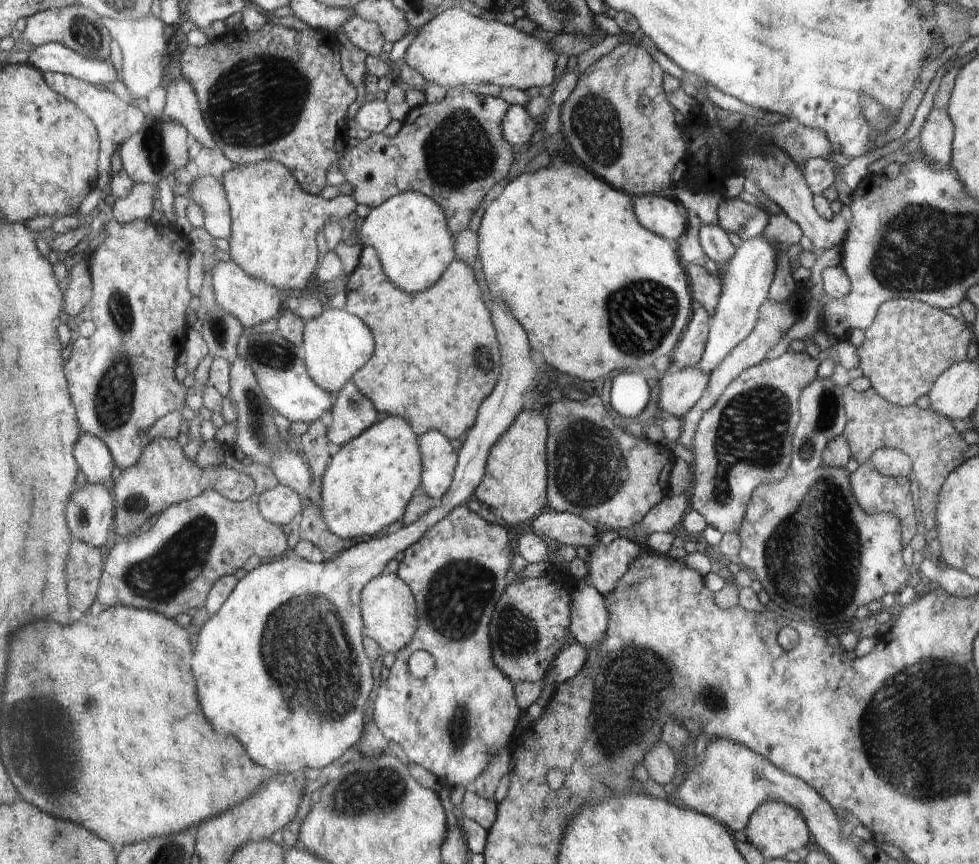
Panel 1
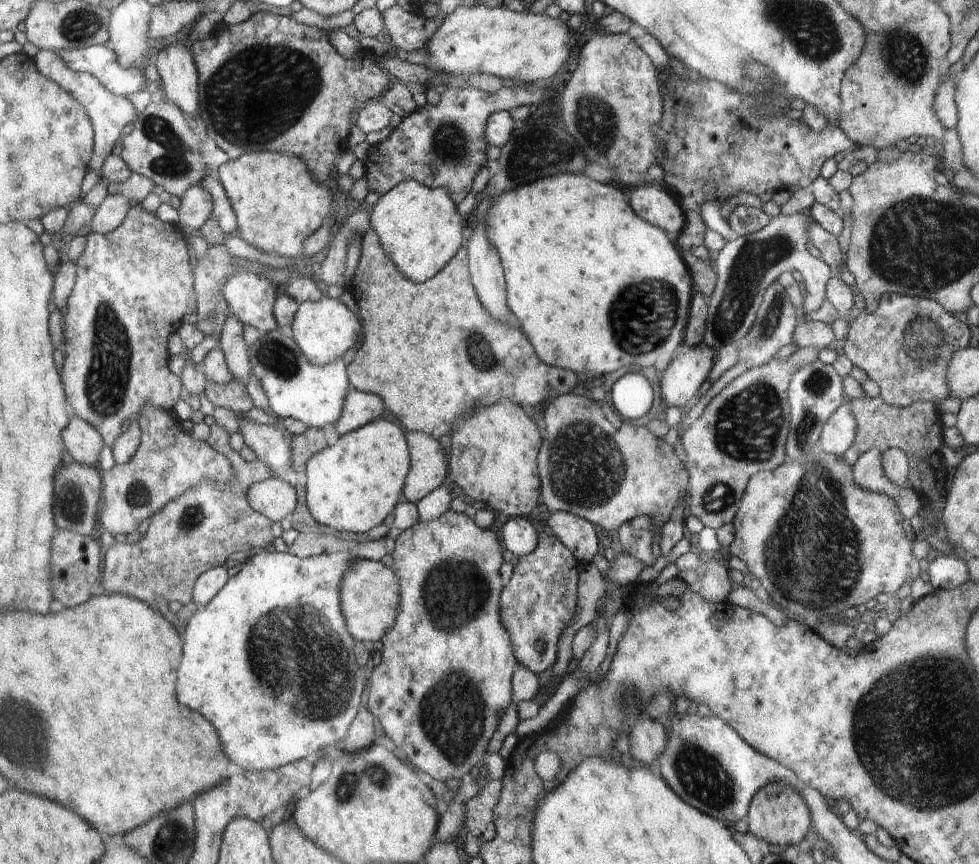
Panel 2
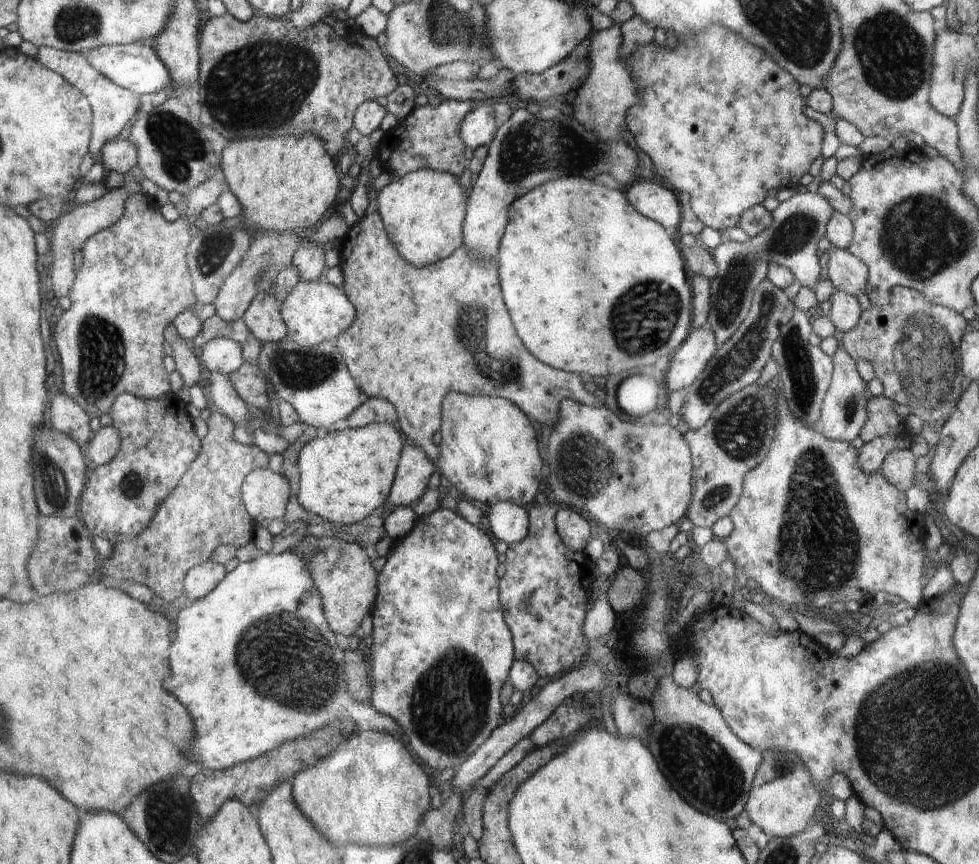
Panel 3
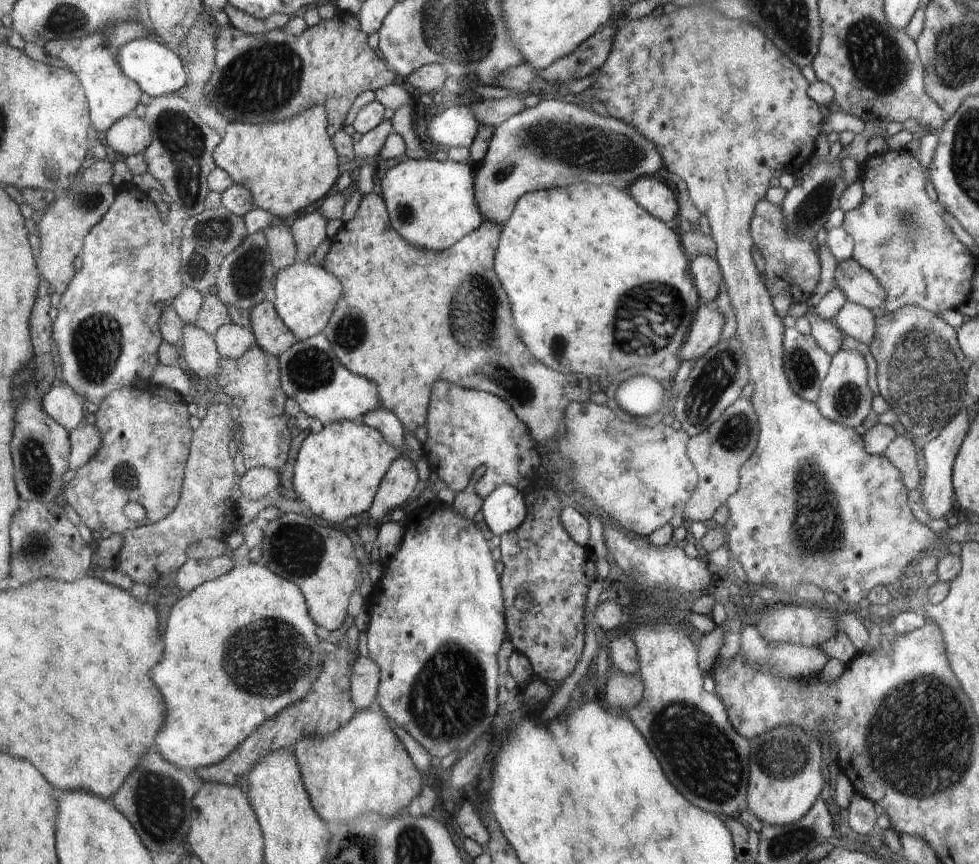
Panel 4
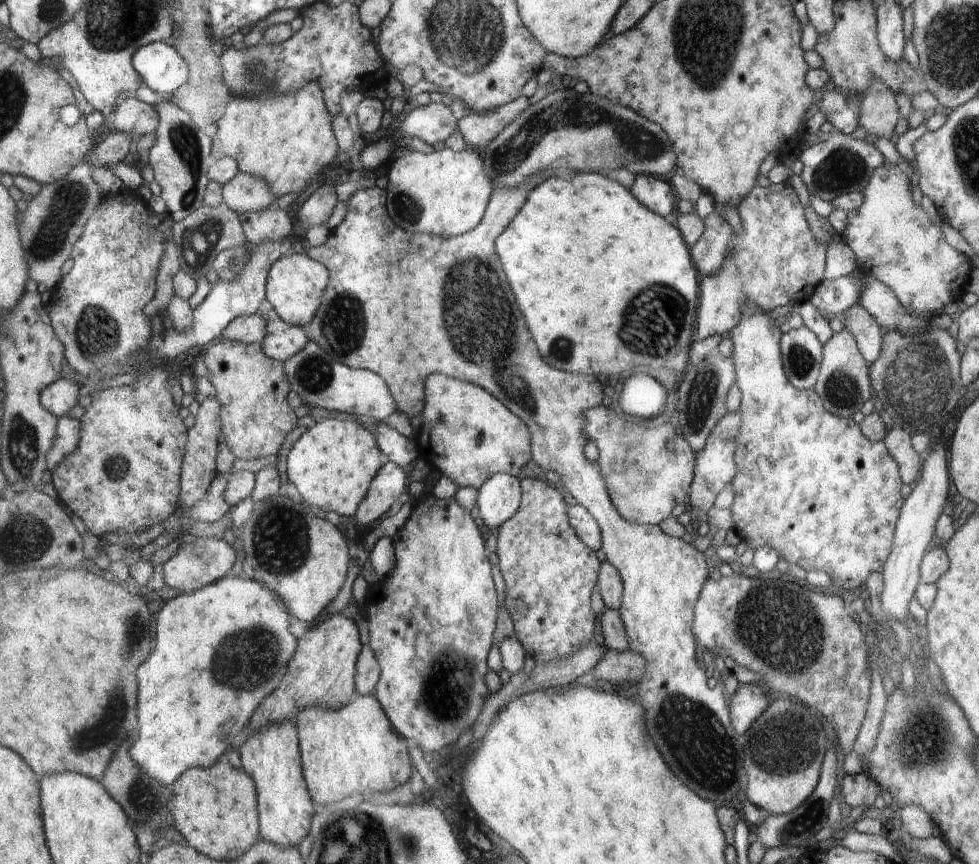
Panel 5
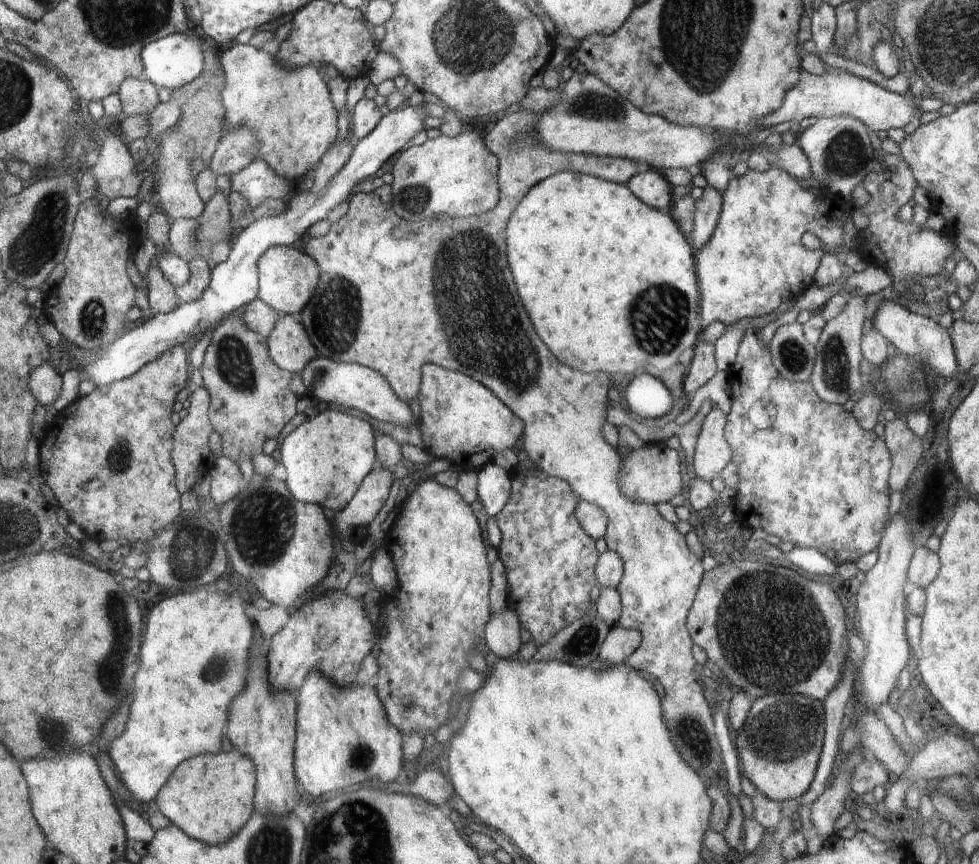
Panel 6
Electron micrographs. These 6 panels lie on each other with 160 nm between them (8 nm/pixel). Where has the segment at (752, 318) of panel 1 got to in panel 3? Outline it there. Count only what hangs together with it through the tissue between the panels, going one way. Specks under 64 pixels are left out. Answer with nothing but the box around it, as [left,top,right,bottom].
[707,192,833,347]

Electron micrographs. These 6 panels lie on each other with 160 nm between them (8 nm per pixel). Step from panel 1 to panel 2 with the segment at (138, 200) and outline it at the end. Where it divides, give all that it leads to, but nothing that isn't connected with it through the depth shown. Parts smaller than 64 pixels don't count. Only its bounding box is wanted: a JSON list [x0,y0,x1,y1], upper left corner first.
[87,194,133,235]

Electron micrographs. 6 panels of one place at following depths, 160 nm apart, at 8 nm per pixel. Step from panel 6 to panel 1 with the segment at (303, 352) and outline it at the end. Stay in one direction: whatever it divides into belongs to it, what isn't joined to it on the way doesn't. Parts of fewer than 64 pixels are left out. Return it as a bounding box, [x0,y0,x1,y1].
[209,261,284,331]

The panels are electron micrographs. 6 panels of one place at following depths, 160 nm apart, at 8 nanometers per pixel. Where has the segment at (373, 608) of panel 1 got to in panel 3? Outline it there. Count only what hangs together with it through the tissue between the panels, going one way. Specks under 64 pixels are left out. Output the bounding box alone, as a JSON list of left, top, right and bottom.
[288,532,376,636]

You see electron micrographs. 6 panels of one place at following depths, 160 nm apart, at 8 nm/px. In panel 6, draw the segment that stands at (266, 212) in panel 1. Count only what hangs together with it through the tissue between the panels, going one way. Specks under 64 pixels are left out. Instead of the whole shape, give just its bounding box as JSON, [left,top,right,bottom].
[221,43,336,182]

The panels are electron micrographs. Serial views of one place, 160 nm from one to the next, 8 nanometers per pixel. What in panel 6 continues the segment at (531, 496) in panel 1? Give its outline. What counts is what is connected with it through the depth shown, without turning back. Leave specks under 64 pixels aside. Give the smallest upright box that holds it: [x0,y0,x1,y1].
[417,364,524,472]

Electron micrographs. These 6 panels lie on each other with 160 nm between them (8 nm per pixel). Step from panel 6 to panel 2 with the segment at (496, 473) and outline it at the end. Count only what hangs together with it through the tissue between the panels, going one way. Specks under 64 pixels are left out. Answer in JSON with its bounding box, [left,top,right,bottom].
[502,517,538,558]

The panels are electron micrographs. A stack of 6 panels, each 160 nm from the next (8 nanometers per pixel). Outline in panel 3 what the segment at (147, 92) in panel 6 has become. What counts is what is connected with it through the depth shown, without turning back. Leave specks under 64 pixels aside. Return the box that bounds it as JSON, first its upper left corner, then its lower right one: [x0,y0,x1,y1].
[98,138,138,175]

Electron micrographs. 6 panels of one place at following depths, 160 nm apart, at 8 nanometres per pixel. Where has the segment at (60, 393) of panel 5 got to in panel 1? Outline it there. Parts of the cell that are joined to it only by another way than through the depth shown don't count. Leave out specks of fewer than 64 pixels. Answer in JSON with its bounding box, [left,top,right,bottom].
[74,434,116,484]

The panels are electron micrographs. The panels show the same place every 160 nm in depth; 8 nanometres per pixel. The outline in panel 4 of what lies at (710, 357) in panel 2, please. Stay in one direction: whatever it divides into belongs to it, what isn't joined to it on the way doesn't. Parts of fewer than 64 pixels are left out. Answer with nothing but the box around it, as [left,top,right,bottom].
[680,303,725,364]

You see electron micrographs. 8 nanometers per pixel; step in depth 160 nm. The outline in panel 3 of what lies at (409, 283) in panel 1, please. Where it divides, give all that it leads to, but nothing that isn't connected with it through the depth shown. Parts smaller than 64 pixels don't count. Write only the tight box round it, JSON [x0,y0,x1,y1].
[378,168,469,268]

